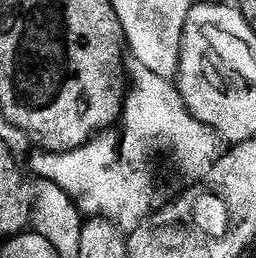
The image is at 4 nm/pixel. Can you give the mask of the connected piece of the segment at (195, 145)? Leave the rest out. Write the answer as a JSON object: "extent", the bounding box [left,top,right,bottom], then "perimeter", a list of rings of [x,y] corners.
{"extent":[28,58,220,234],"perimeter":[[[133,58],[127,61],[126,74],[129,86],[123,99],[118,142],[112,132],[102,132],[80,147],[60,152],[31,149],[28,159],[34,163],[35,175],[65,190],[81,215],[108,217],[118,229],[129,234],[156,206],[156,184],[150,174],[150,160],[140,154],[148,154],[152,147],[164,148],[170,143],[179,170],[192,180],[203,175],[218,159],[220,140],[213,129],[193,116],[169,77],[153,73]]]}

